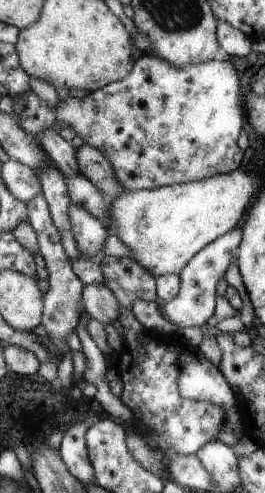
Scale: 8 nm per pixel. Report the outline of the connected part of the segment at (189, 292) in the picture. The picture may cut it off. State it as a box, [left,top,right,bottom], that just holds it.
[161,228,242,329]

